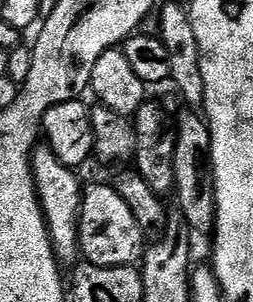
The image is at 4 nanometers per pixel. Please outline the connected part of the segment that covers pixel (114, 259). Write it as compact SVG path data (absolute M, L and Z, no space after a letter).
M112 184L93 185L84 190L81 199L81 216L77 223L77 234L81 244L80 256L90 265L99 267L123 267L124 265L136 266L142 260L147 248L147 238L135 215L131 215L131 207L123 199L123 195L117 193Z

